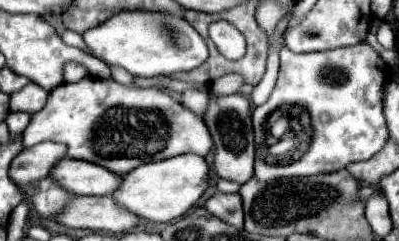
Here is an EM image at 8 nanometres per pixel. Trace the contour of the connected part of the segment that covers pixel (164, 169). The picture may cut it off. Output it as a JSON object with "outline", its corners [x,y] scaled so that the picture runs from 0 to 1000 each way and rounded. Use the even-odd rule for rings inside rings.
{"outline":[[[451,643],[391,676],[361,676],[326,718],[306,726],[301,776],[276,809],[296,851],[336,884],[341,900],[381,925],[426,925],[456,900],[521,776],[521,685],[511,651]]]}

